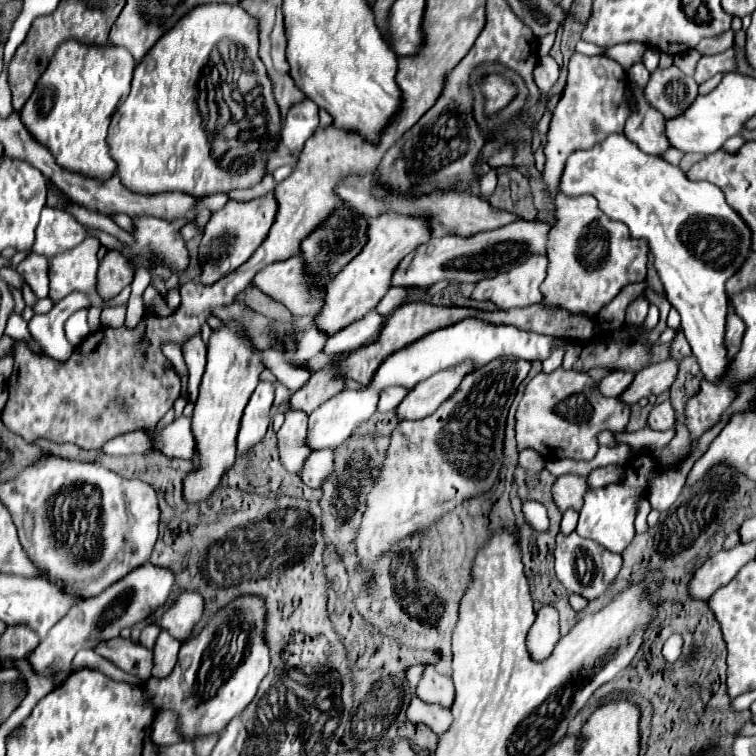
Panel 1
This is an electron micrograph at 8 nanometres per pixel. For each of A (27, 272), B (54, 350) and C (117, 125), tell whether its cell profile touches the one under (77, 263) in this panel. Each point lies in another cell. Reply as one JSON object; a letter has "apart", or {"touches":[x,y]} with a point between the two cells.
{"A":{"touches":[48,277]},"B":{"touches":[76,290]},"C":"apart"}

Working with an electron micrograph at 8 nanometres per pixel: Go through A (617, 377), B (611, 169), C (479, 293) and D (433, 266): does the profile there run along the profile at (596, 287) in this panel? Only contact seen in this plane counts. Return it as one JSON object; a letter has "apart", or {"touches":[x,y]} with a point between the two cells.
{"A":"apart","B":{"touches":[608,217]},"C":{"touches":[544,278]},"D":{"touches":[547,237]}}

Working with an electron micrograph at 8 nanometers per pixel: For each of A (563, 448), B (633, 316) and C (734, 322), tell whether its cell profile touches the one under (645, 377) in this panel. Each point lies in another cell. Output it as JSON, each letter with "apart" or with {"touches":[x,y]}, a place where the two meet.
{"A":{"touches":[624,401]},"B":"apart","C":"apart"}

